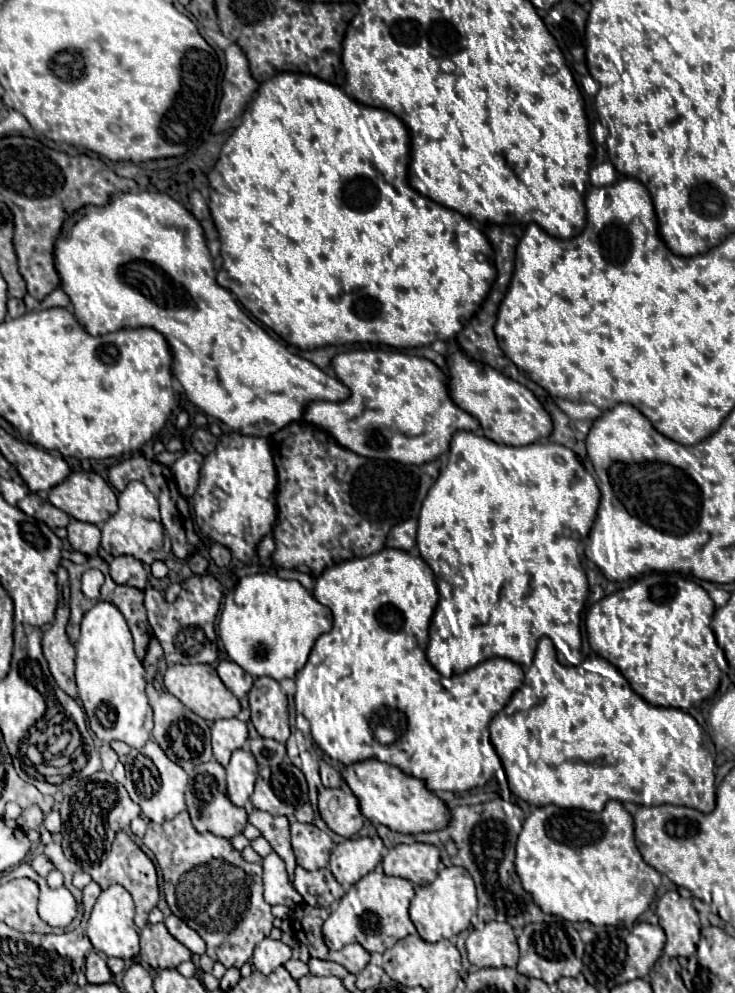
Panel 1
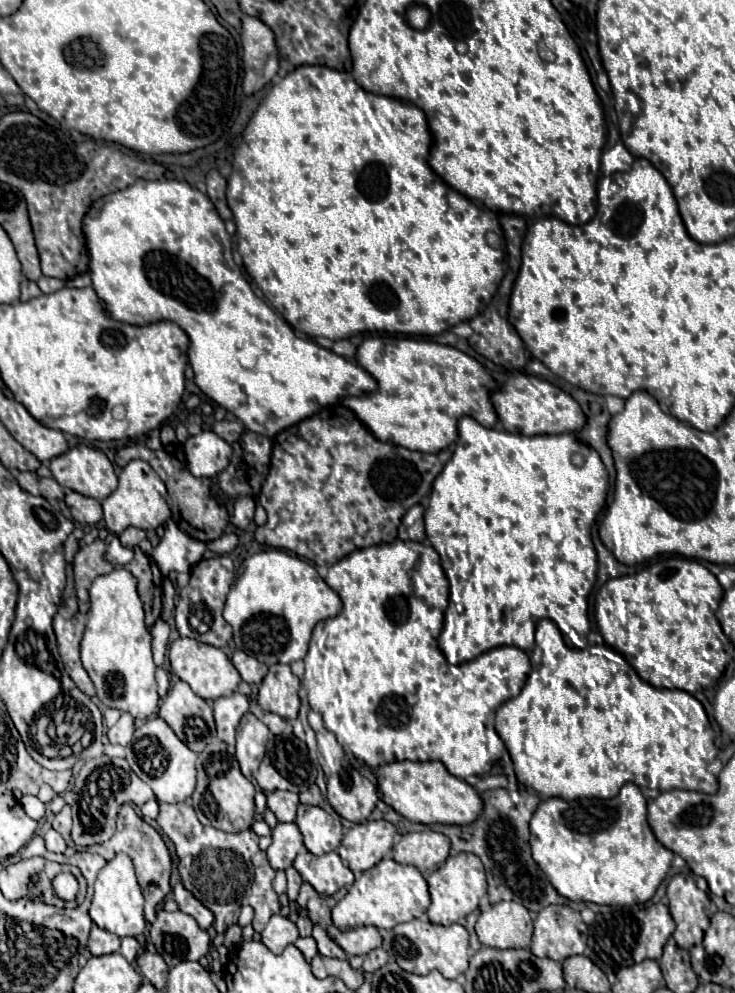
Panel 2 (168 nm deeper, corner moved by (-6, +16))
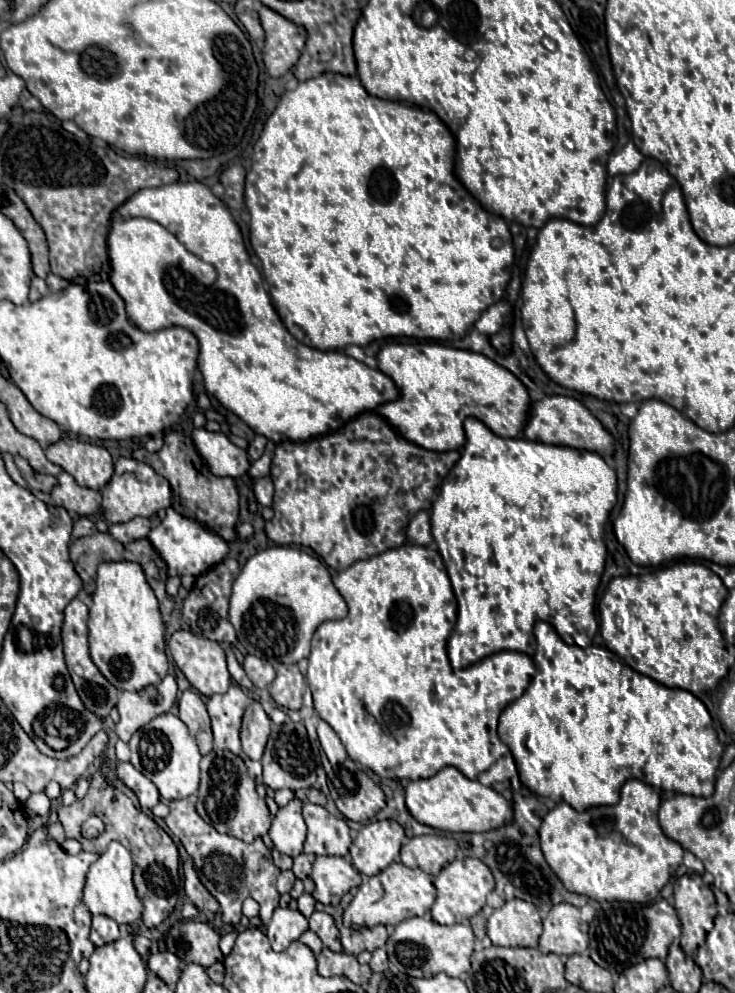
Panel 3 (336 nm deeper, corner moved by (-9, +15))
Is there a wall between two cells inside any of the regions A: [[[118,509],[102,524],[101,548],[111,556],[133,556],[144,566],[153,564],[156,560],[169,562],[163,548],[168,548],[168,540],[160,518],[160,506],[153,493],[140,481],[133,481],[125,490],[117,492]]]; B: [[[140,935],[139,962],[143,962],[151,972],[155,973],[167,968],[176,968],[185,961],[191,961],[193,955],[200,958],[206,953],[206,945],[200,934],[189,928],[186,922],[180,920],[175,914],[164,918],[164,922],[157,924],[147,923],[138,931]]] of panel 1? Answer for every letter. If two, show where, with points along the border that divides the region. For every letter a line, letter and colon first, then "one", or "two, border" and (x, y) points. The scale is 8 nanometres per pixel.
A: one
B: two, border (164, 922), (166, 929), (193, 954)

